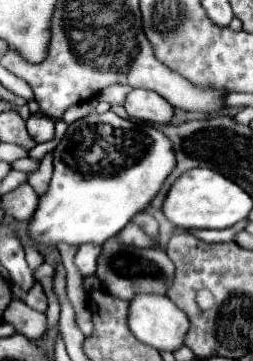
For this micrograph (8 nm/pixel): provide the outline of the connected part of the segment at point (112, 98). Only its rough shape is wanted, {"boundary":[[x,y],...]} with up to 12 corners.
{"boundary":[[110,85],[98,99],[110,105],[122,105],[130,87]]}

